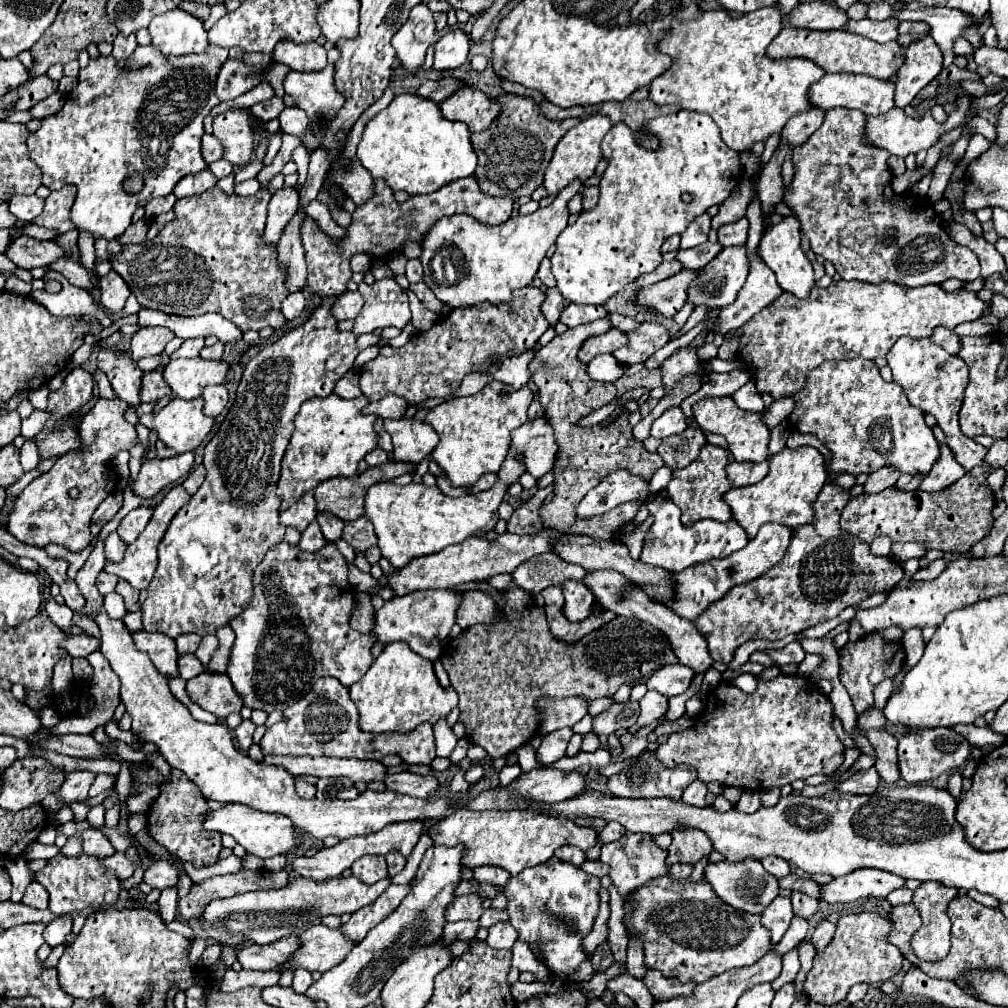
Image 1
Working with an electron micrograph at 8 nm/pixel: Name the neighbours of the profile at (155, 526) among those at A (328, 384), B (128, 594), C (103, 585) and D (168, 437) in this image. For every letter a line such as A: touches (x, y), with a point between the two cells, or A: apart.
A: touches (161, 541)
B: touches (129, 584)
C: touches (111, 573)
D: apart

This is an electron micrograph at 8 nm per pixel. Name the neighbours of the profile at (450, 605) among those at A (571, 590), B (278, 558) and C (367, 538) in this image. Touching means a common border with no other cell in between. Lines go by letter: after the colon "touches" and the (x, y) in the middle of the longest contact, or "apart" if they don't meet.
A: apart
B: touches (372, 637)
C: apart

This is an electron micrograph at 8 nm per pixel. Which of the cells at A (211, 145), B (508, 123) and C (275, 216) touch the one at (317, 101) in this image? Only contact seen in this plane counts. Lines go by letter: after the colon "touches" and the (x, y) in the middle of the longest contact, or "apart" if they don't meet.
A: apart
B: apart
C: apart

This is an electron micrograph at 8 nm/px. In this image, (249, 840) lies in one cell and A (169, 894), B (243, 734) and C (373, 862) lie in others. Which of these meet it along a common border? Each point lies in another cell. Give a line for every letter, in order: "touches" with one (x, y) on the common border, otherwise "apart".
A: apart
B: apart
C: apart

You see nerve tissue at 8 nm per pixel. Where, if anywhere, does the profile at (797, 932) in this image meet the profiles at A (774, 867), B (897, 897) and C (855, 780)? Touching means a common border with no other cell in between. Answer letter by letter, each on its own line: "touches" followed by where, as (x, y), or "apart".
A: apart
B: apart
C: apart

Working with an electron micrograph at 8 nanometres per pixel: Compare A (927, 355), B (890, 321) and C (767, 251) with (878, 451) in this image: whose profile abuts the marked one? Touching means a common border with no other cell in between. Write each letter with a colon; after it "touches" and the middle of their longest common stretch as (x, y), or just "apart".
A: touches (907, 397)
B: touches (826, 361)
C: apart

